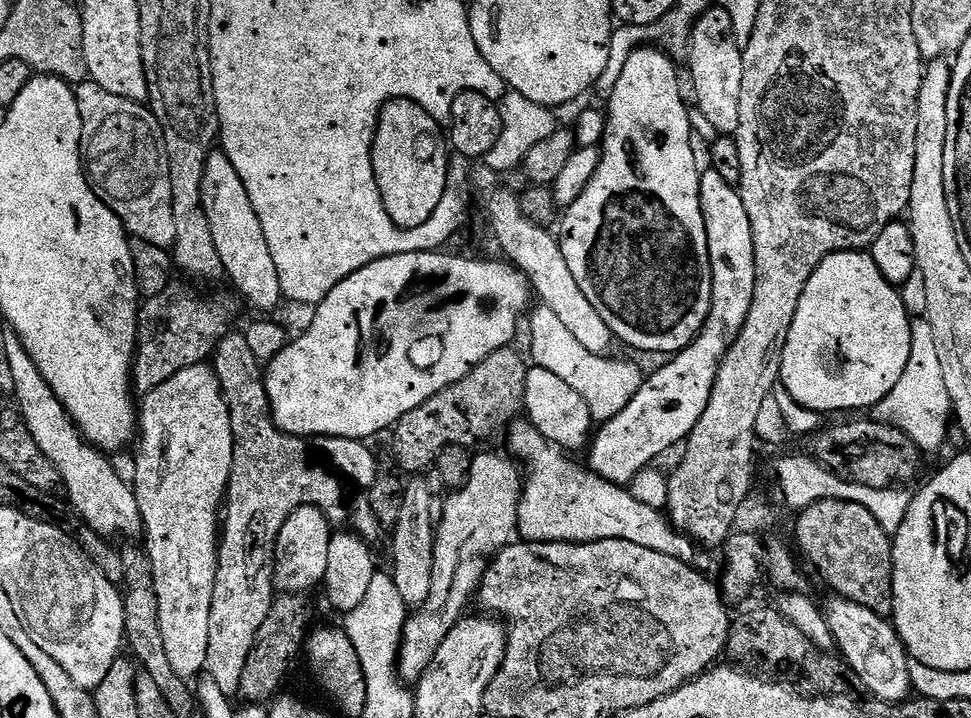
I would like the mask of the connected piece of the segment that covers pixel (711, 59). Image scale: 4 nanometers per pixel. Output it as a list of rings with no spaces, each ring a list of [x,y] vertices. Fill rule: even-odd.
[[[722,6],[709,7],[696,21],[691,45],[686,52],[686,59],[692,67],[692,88],[696,91],[696,104],[700,107],[705,122],[720,136],[732,136],[738,130],[744,53],[727,40],[727,36],[733,35],[733,32],[732,14]]]

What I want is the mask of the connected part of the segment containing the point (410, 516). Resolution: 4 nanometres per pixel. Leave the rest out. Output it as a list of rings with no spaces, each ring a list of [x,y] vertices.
[[[424,478],[409,480],[412,481],[404,488],[402,518],[390,532],[392,536],[390,575],[408,608],[419,610],[428,600],[430,588],[434,582],[434,546],[436,545],[438,516],[435,511],[432,513],[432,492],[428,489]]]

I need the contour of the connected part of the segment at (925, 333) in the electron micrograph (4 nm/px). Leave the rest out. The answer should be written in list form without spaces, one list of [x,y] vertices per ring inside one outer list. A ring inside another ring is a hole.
[[[926,318],[912,320],[912,360],[906,366],[902,378],[890,390],[890,394],[878,406],[878,412],[893,428],[900,428],[925,453],[944,444],[948,436],[948,419],[953,419],[952,399],[948,396],[946,382],[935,355],[936,343],[930,322]]]

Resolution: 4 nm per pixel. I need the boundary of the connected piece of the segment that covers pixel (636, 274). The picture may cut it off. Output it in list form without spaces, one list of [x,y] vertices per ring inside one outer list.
[[[645,46],[632,52],[626,66],[622,66],[622,74],[618,74],[618,82],[612,95],[607,97],[606,123],[604,125],[604,142],[600,153],[600,165],[591,179],[591,184],[563,213],[564,236],[559,237],[560,249],[566,258],[566,266],[570,266],[570,274],[574,274],[574,282],[582,286],[582,294],[586,294],[590,306],[602,314],[602,322],[611,330],[613,337],[640,352],[668,352],[675,354],[688,347],[699,336],[704,323],[712,309],[712,267],[708,253],[708,239],[704,215],[700,205],[701,165],[696,165],[696,152],[692,149],[692,120],[688,117],[688,108],[684,105],[684,96],[680,93],[680,76],[672,66],[673,59],[659,47]]]

